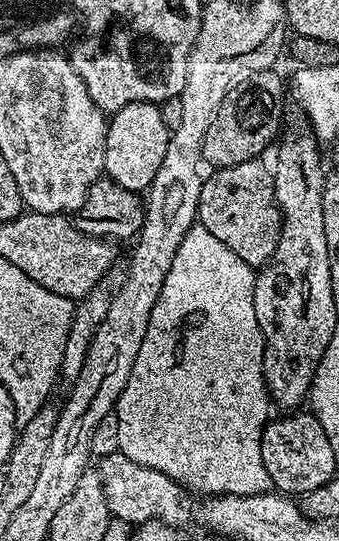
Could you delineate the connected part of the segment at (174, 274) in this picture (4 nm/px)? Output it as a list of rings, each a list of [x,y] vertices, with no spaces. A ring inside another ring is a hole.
[[[199,223],[187,231],[183,243],[179,243],[179,251],[175,251],[175,259],[171,261],[171,271],[167,271],[167,279],[163,279],[163,291],[159,291],[159,299],[155,299],[155,307],[151,310],[151,321],[147,327],[147,335],[143,335],[143,347],[139,347],[139,355],[135,355],[135,367],[131,367],[131,379],[127,379],[127,387],[117,400],[115,410],[119,419],[119,452],[127,455],[135,463],[143,467],[151,467],[155,471],[163,471],[172,481],[176,481],[183,489],[194,495],[255,495],[268,493],[271,486],[267,467],[263,467],[261,454],[261,436],[271,414],[271,397],[265,388],[263,375],[263,335],[259,331],[259,319],[255,319],[255,303],[253,302],[254,266],[243,263],[231,247],[219,243],[211,231],[204,229]]]

